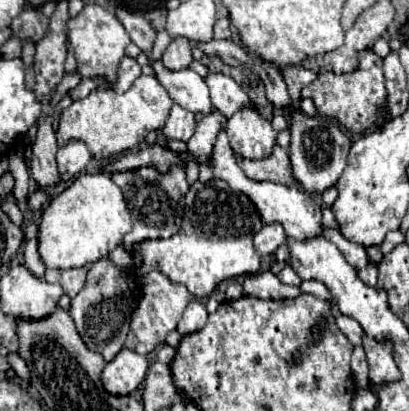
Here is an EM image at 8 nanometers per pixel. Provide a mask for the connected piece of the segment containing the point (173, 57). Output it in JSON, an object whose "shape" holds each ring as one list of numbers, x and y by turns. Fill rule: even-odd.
{"shape":[[185,37,171,39,167,51,163,53,165,67,171,69,171,71,177,71,177,69,189,67,191,61,193,61,193,57,191,57,191,41,187,41]]}

